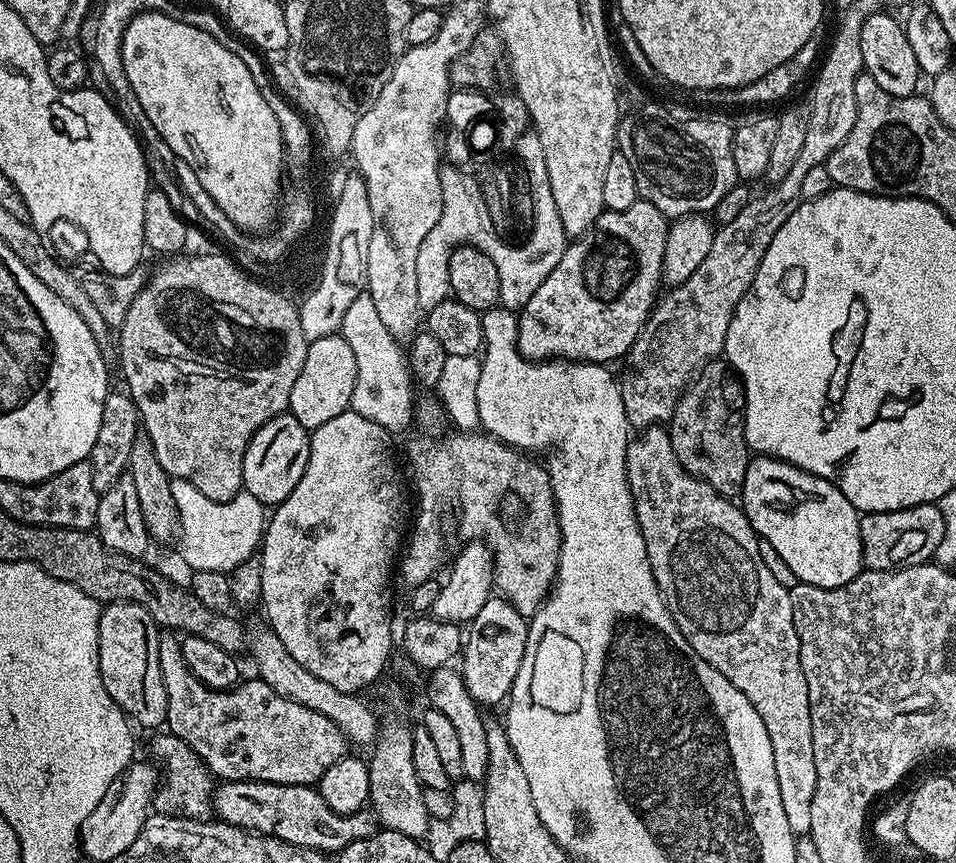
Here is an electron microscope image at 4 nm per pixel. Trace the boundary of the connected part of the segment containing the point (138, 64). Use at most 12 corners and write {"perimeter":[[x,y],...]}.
{"perimeter":[[126,26],[134,98],[218,210],[270,227],[282,130],[238,54]]}

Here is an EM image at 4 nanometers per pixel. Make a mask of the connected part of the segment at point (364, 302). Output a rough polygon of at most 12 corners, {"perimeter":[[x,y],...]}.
{"perimeter":[[361,298],[342,335],[357,363],[351,411],[389,434],[414,422],[401,345]]}

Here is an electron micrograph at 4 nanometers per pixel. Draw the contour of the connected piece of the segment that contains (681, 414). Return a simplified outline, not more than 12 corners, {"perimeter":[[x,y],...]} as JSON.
{"perimeter":[[723,359],[700,369],[667,429],[678,462],[743,493],[744,385]]}

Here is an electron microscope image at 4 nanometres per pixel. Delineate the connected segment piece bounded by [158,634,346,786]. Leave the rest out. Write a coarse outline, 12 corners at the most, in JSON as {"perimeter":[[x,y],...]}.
{"perimeter":[[161,635],[167,731],[221,781],[312,786],[330,718],[262,679],[208,688]]}

